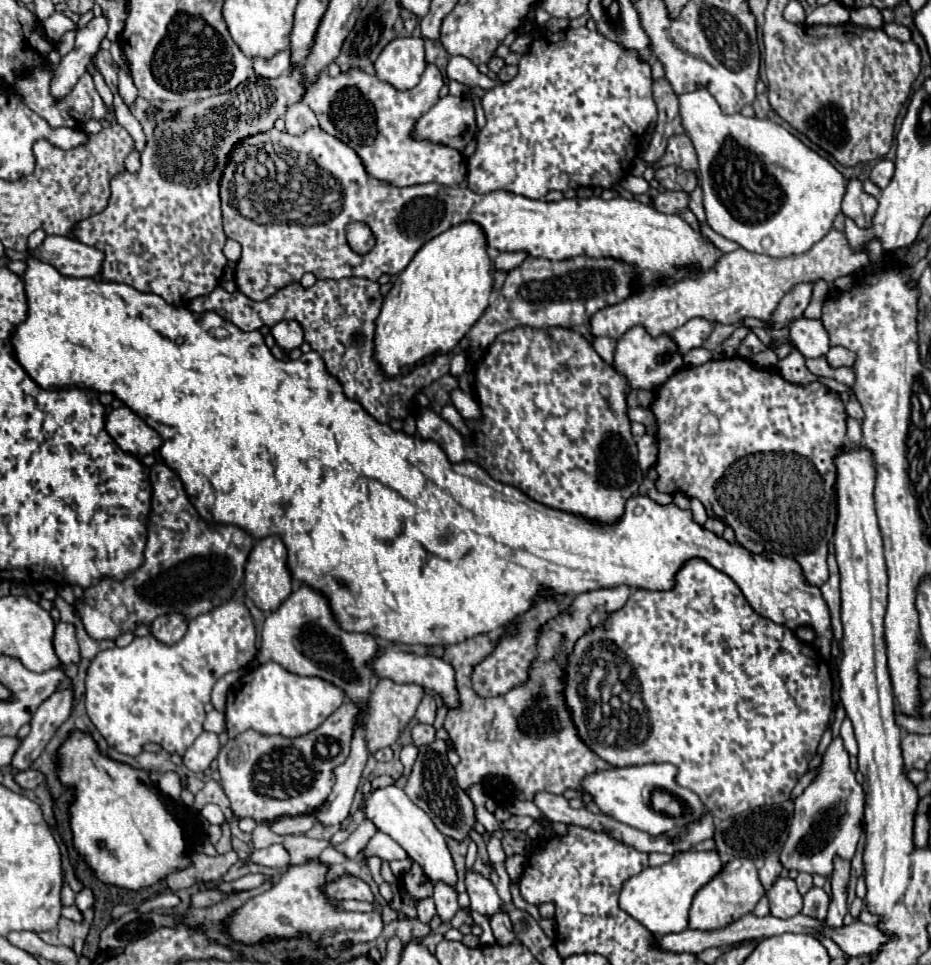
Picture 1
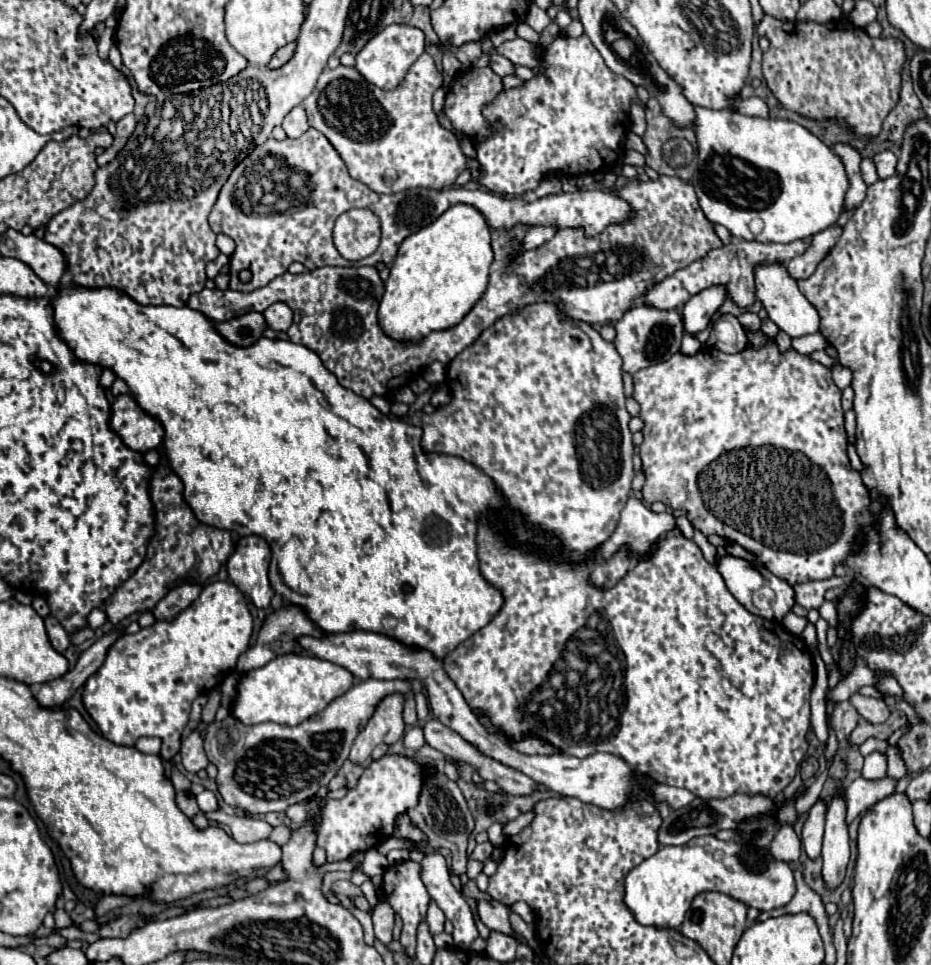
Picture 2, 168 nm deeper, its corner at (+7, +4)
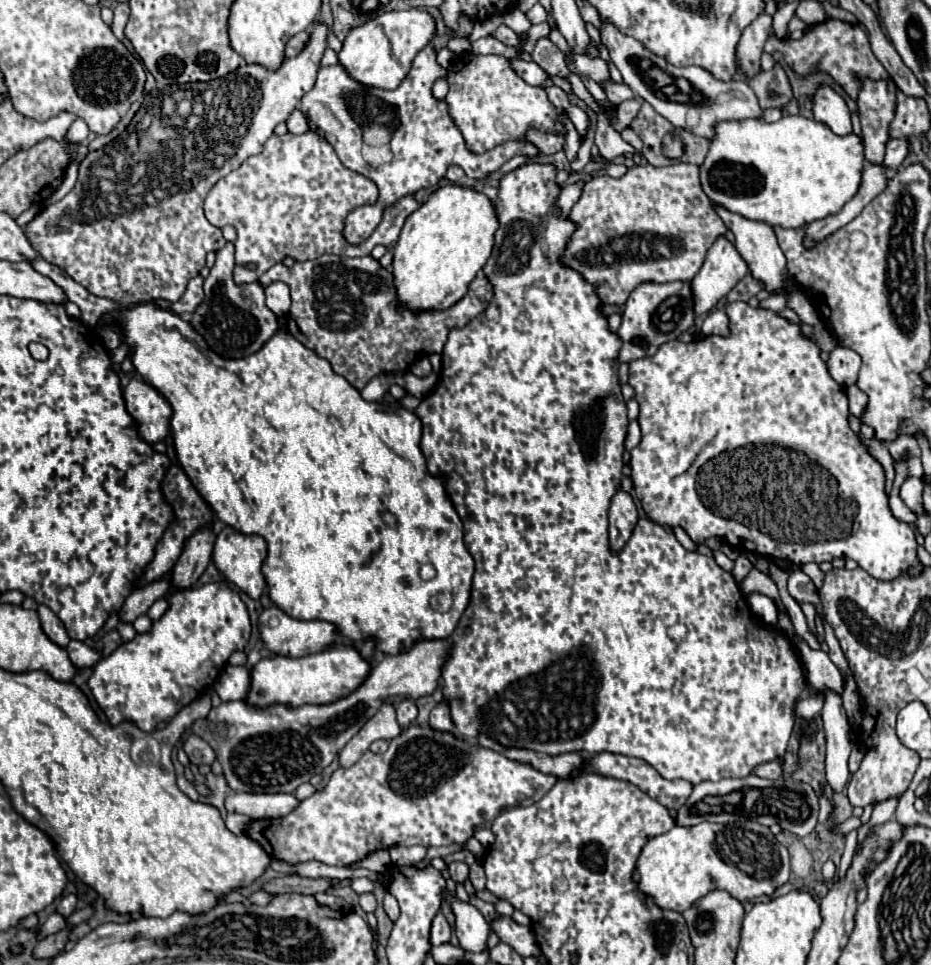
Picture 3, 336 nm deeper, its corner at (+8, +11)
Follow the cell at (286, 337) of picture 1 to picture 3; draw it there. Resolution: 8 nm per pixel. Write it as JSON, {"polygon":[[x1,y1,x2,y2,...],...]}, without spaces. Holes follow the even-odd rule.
{"polygon":[[281,281,269,283,265,287,265,295,267,295,267,307,275,313,275,315,285,315,289,311,291,305,291,297,289,297,289,287]]}

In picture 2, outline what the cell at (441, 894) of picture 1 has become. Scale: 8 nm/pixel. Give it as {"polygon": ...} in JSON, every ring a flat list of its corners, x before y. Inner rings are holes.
{"polygon":[[434,900,428,904,428,916,426,916,426,920,428,920,428,926,430,926,430,932,432,932,432,934,438,934,438,932,444,930,444,920,446,920,446,916,444,916,444,912,438,908,438,904,434,904]]}

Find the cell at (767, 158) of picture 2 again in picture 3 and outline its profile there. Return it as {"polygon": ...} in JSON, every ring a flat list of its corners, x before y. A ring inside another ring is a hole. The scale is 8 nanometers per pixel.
{"polygon":[[785,115,781,117,779,121,775,123,767,123,763,119,741,119,741,121,723,121,717,125,717,133,715,133,715,139,711,141,711,149,705,157,705,163,701,165,701,187,703,191,707,193,707,197,711,199,713,205,723,205,725,209,733,211,733,213,739,213,747,219,753,219,753,221,763,221,771,227,775,225,781,225,781,227,803,227,803,225,809,225,817,219,823,219,831,213,837,213,859,189,861,185,861,171,863,171,863,165,865,165,865,153,863,153,863,141,859,135,855,133,847,133,845,137,841,135,835,135,825,123,819,123,815,119,807,119,807,117,793,117,793,115]]}

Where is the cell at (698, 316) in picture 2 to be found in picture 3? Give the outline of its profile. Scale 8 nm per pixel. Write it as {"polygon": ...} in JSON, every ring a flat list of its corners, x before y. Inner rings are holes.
{"polygon":[[723,235,717,237,707,253,701,271,691,281,695,293,695,313,709,313,717,305,717,301,745,277,745,273,749,273,749,267,737,253,735,245]]}

